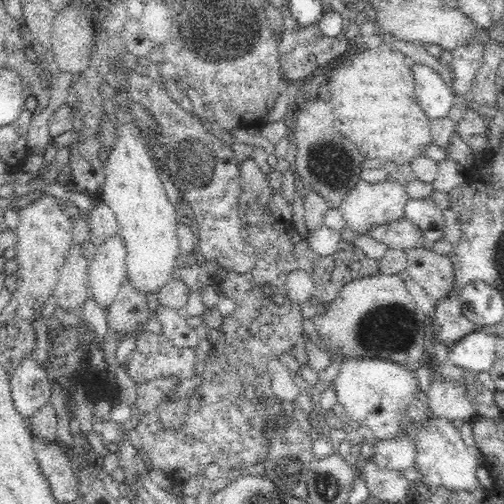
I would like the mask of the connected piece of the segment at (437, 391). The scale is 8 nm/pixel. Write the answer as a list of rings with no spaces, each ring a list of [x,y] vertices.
[[[444,377],[435,379],[427,392],[427,397],[428,407],[434,417],[450,423],[459,419],[466,422],[478,417],[469,398],[468,387],[462,383],[452,383]]]

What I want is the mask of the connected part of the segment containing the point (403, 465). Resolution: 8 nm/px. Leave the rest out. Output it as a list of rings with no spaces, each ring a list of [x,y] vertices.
[[[400,433],[392,438],[378,441],[373,448],[370,461],[374,461],[380,467],[404,472],[414,466],[416,441],[408,437],[408,433],[405,435]]]

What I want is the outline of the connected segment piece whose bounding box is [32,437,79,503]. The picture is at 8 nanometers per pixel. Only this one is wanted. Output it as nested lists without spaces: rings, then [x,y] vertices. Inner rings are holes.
[[[33,437],[32,446],[56,502],[75,503],[79,495],[79,480],[72,471],[70,458],[64,455],[64,446],[38,437]]]

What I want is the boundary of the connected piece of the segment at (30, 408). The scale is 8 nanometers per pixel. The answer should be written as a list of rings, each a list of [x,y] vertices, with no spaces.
[[[32,355],[18,366],[10,386],[14,407],[27,424],[42,406],[49,403],[52,383],[45,368],[40,367]]]

